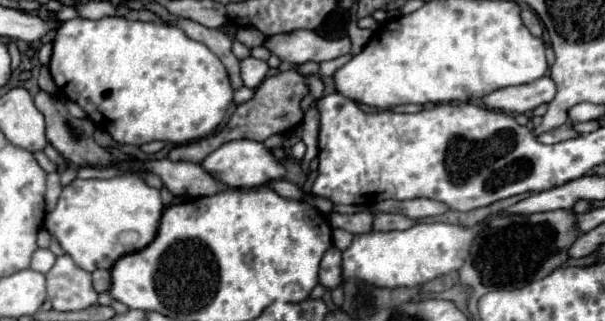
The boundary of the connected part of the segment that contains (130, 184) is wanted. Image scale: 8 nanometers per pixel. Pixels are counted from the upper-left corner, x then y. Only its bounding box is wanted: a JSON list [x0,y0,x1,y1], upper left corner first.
[45,173,161,273]

